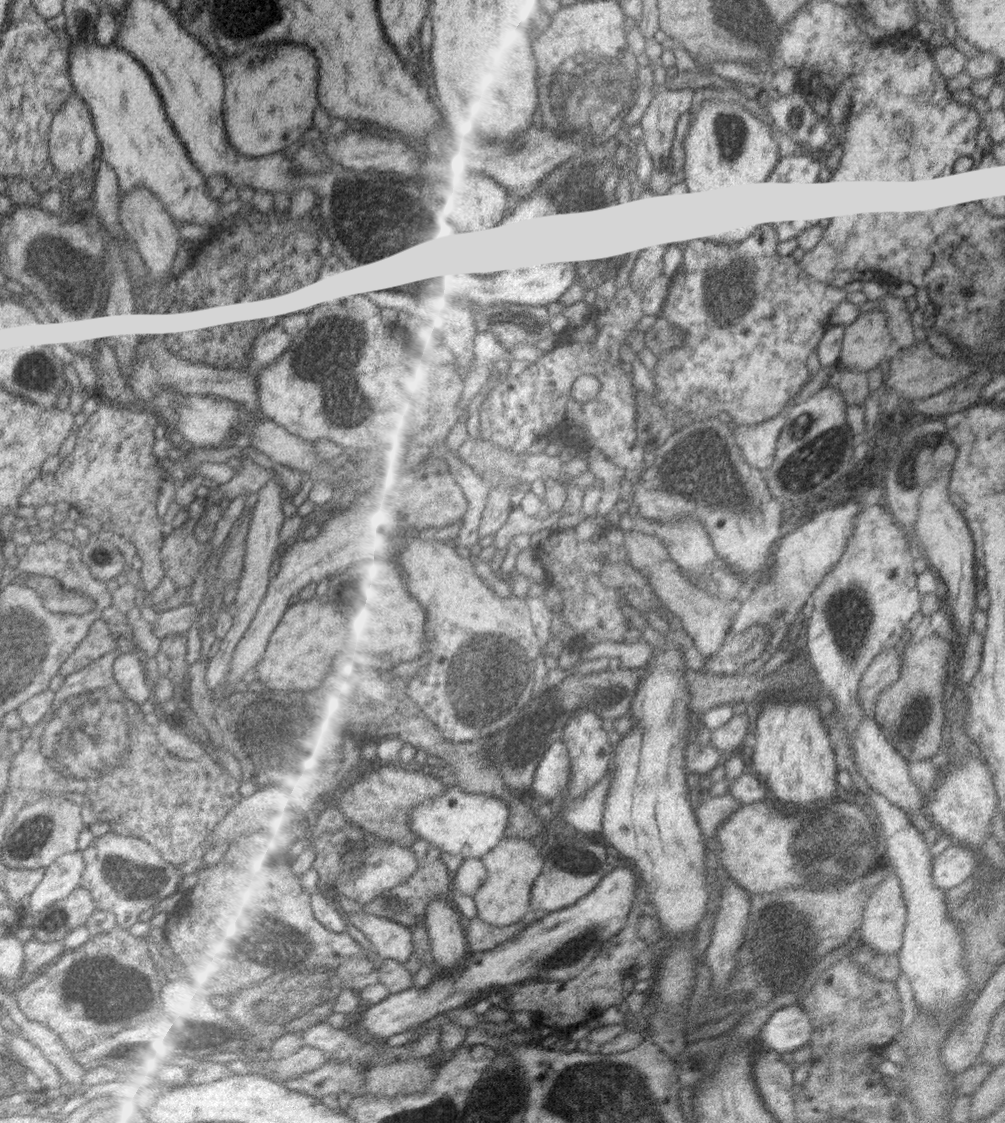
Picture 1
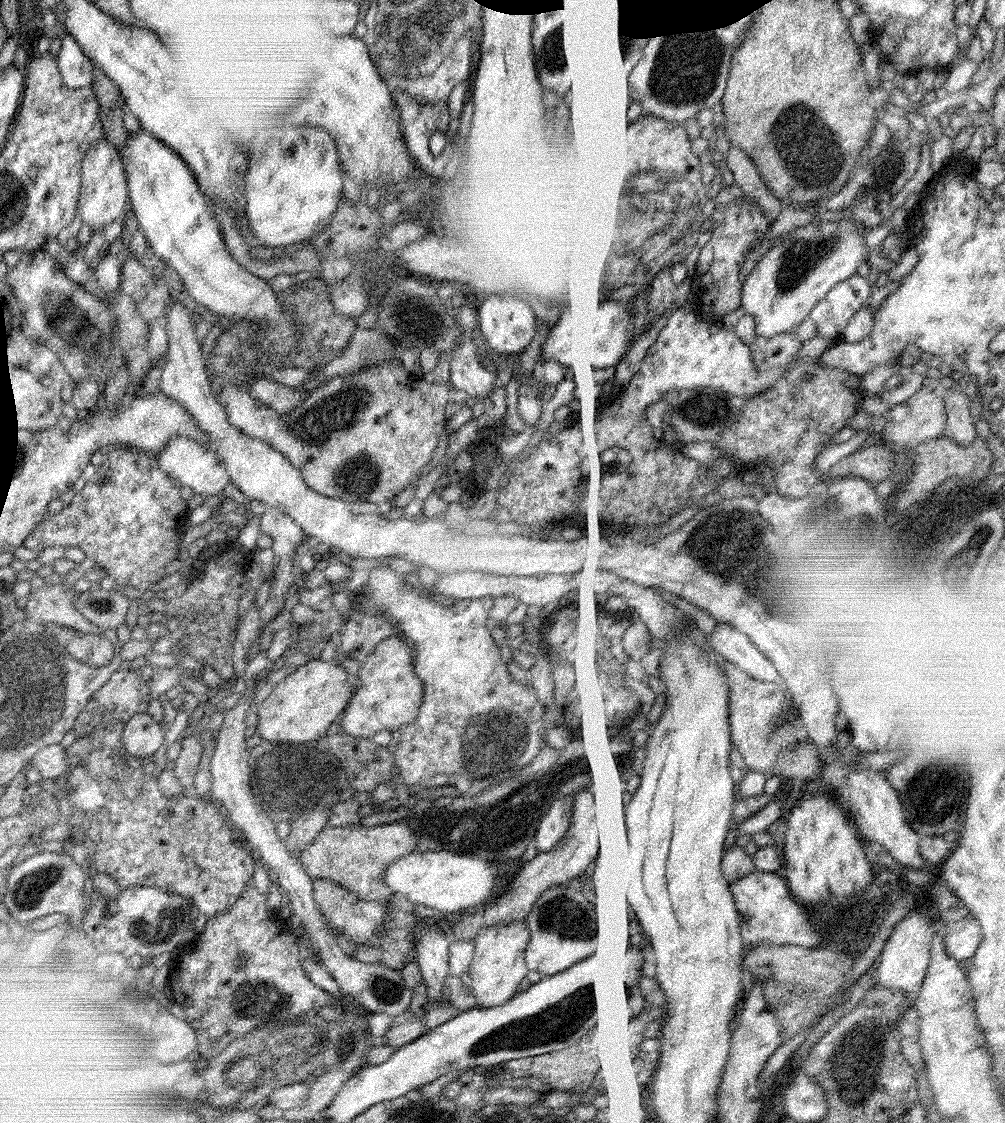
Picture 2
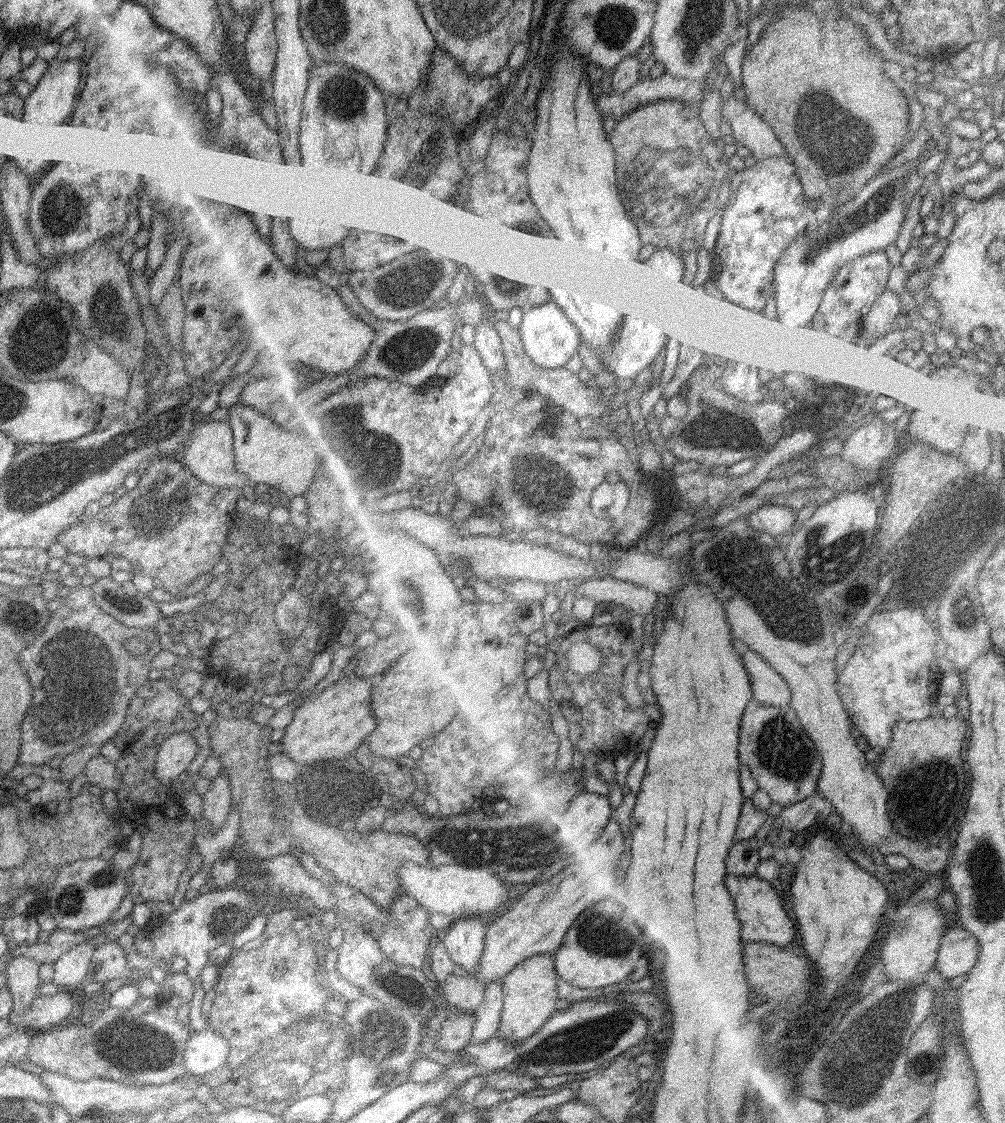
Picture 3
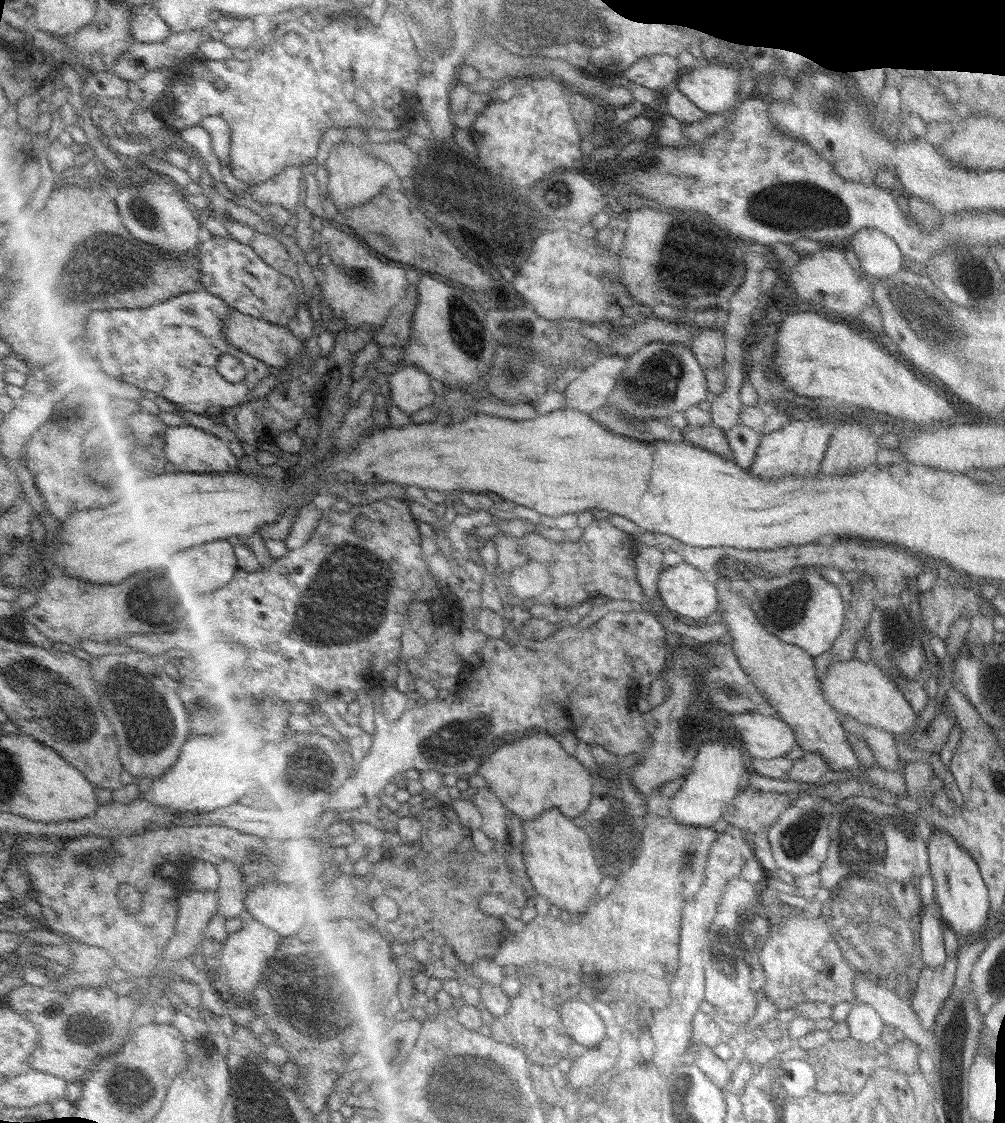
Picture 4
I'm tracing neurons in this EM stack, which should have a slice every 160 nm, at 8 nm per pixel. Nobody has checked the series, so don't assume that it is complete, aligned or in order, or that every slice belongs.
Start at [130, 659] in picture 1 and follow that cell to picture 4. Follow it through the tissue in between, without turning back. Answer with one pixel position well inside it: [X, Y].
[585, 1026]

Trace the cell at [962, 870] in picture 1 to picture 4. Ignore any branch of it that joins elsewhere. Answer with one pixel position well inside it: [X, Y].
[880, 256]

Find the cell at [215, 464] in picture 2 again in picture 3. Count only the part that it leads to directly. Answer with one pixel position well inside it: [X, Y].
[209, 452]

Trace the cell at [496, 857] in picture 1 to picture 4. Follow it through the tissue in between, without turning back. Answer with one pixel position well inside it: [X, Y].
[859, 689]

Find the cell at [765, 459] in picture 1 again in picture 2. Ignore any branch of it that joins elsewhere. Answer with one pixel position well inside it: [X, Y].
[782, 513]

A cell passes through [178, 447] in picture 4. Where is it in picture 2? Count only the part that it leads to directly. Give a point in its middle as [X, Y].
[600, 339]

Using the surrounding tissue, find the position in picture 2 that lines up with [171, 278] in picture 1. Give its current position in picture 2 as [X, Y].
[192, 351]

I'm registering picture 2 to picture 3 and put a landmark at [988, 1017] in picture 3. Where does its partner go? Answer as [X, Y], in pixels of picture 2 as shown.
[987, 1004]

